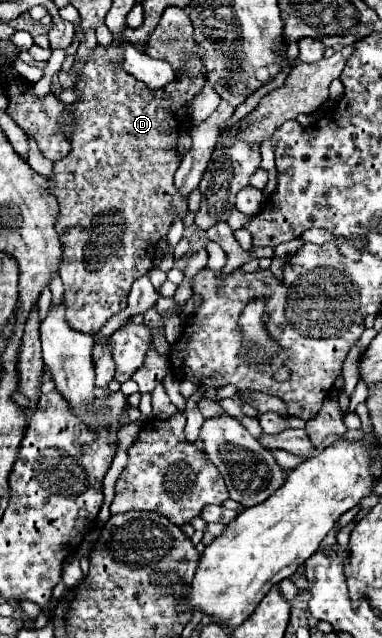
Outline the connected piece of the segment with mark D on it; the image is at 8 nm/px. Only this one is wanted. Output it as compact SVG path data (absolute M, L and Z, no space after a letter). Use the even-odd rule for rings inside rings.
M113 40L113 44L111 44L109 48L97 46L97 48L93 50L91 58L83 64L83 68L81 68L81 72L79 72L79 78L77 78L77 82L75 82L75 88L73 88L73 90L77 92L79 100L73 102L73 104L67 104L67 110L69 110L67 120L69 120L69 122L65 122L65 124L69 124L69 126L73 128L73 130L67 134L67 140L71 142L71 152L69 152L65 158L53 162L53 178L47 178L47 186L49 186L51 194L53 194L53 196L57 198L57 202L59 202L59 214L57 214L55 230L57 230L57 234L59 234L61 246L63 246L63 260L61 260L61 266L59 266L59 274L61 274L61 280L63 280L63 284L65 284L67 322L69 322L75 330L85 332L85 334L93 334L93 336L103 328L103 324L105 324L111 316L115 316L117 312L121 312L121 310L127 308L127 296L129 296L131 284L135 282L135 278L143 276L143 274L151 268L153 246L155 246L155 242L157 242L161 236L167 234L167 230L169 230L169 226L171 226L171 222L173 222L173 216L169 214L169 206L173 206L175 212L177 212L181 218L185 218L185 214L187 214L187 202L185 202L185 200L179 196L179 192L175 190L175 186L173 186L173 174L175 174L175 170L179 168L179 162L181 162L183 154L191 148L189 130L191 130L193 122L191 122L191 118L189 118L187 112L185 112L185 104L187 104L187 100L191 100L191 98L203 88L203 84L205 84L205 74L203 74L201 60L195 58L195 56L193 56L191 62L187 64L187 72L185 72L179 80L173 80L165 90L155 90L155 92L149 90L147 86L143 86L143 82L139 82L139 80L135 80L133 76L125 74L123 68L121 68L121 60L123 60L123 50L119 48L119 42ZM111 62L115 62L117 66L111 68Z

